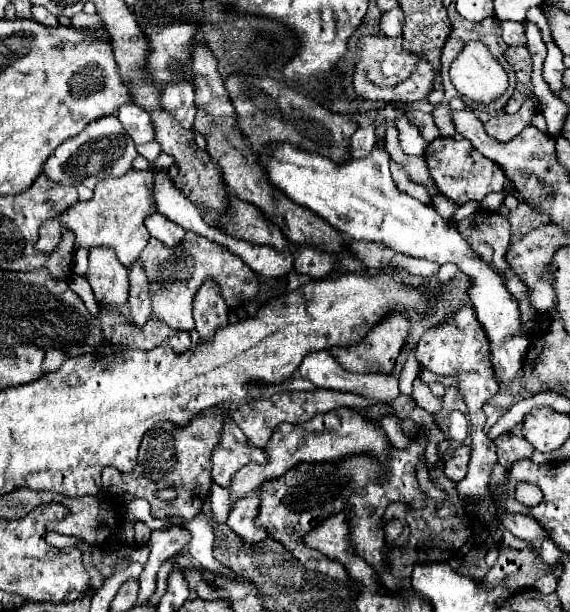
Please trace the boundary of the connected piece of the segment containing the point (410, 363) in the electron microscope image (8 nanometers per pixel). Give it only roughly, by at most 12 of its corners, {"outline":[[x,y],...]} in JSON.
{"outline":[[414,354],[407,357],[400,373],[399,388],[412,398],[413,382],[419,373]]}

